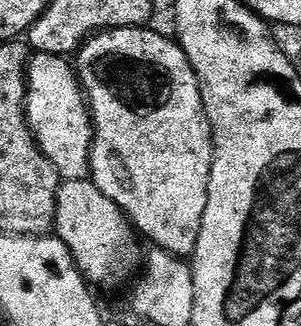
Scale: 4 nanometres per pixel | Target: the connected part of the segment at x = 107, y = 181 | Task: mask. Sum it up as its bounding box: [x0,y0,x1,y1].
[75,27,213,259]

